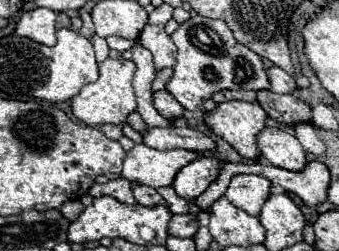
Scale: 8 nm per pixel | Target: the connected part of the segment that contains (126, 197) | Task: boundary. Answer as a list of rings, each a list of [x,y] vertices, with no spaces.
[[[111,176],[111,180],[107,184],[93,184],[89,188],[89,194],[93,198],[113,196],[123,204],[135,204],[135,198],[133,198],[133,192],[131,192],[131,184],[129,184],[129,180],[125,180],[121,176]]]

